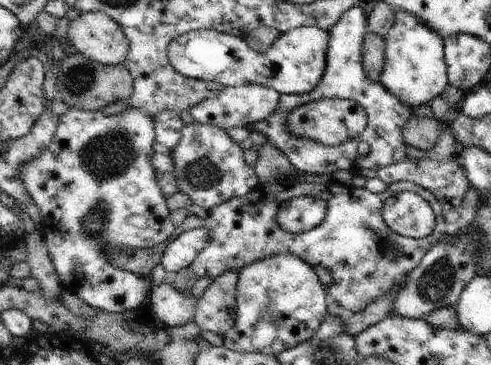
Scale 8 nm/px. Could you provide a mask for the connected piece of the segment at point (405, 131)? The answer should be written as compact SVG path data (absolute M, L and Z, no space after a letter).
M413 114L402 125L401 133L408 146L414 146L418 150L430 150L439 142L441 131L439 120Z

